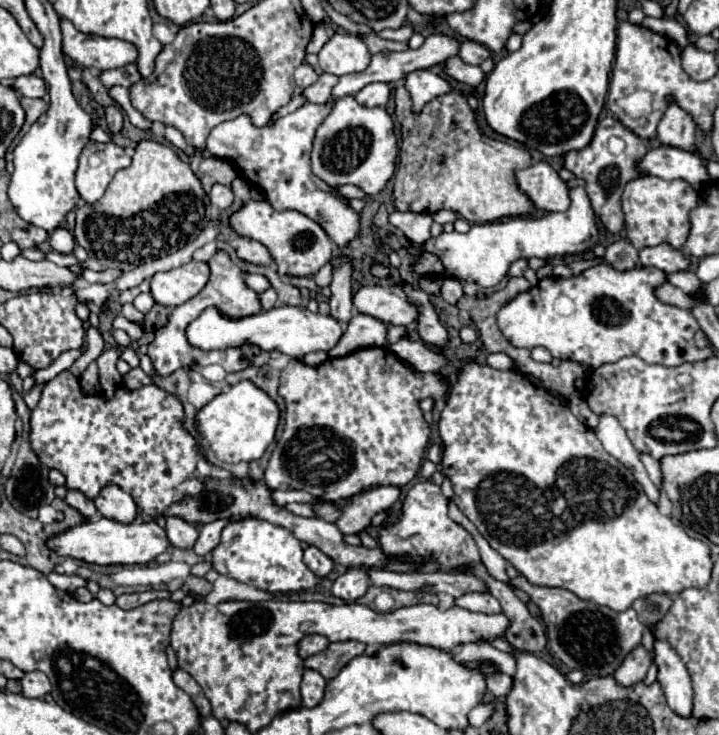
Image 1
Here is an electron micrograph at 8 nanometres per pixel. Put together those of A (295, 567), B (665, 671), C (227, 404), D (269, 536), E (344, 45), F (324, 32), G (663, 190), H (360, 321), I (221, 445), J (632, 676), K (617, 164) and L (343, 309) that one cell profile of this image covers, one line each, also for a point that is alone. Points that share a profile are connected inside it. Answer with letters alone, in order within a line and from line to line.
A D
B
C I
E
F
G
H
J
K
L

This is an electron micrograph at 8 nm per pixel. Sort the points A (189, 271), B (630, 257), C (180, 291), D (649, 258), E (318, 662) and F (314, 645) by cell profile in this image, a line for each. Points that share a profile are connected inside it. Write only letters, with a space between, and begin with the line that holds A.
A C
B
D
E
F

